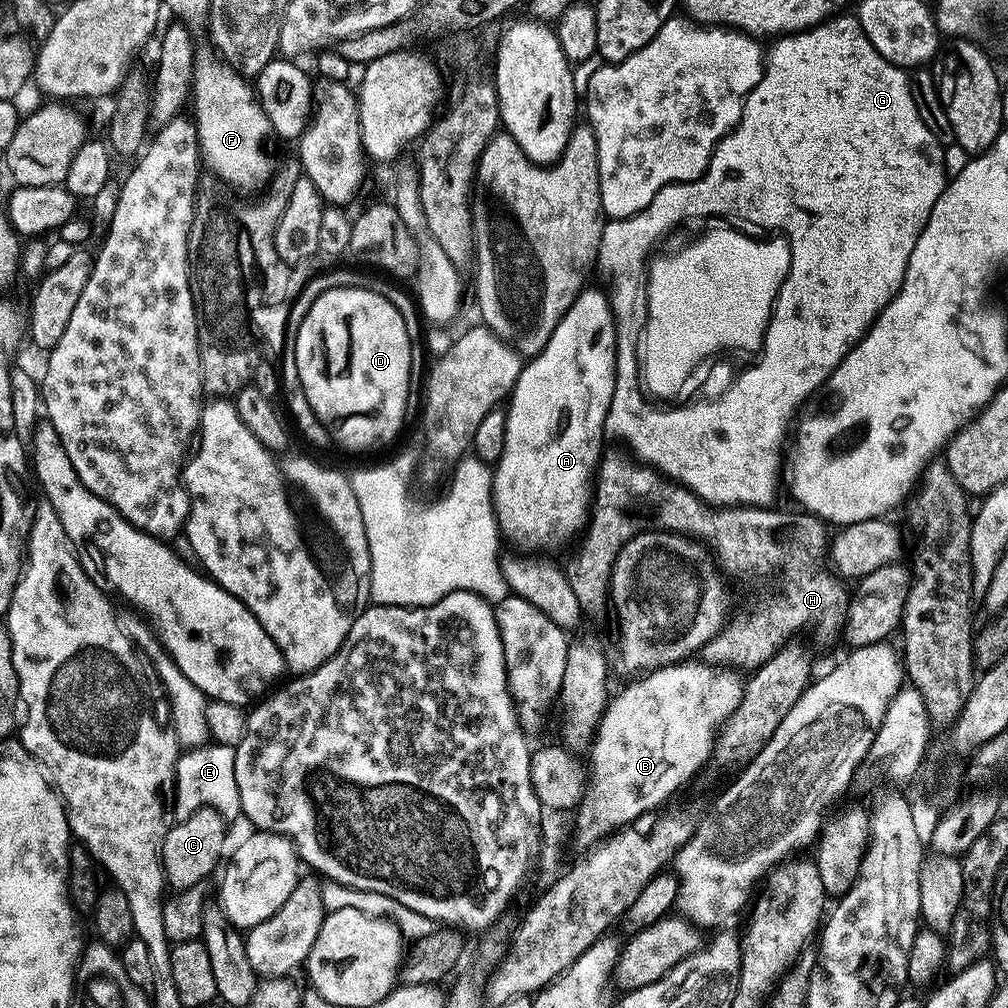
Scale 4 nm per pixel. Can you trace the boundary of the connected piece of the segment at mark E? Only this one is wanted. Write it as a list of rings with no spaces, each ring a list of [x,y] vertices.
[[[207,744],[185,751],[176,764],[176,792],[173,800],[173,819],[185,820],[201,807],[218,809],[225,821],[239,819],[242,814],[237,779],[234,778],[236,749]]]

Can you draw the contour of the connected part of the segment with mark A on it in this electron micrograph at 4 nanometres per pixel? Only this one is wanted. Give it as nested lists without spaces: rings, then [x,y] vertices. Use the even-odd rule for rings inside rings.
[[[585,290],[566,310],[566,314],[558,322],[554,334],[550,334],[550,342],[538,355],[531,357],[521,367],[520,377],[511,390],[510,399],[506,404],[506,446],[502,450],[502,458],[496,461],[492,473],[492,509],[496,511],[496,524],[499,526],[503,539],[520,548],[525,548],[525,553],[536,554],[539,548],[560,548],[568,544],[572,539],[583,533],[592,507],[594,495],[594,477],[598,471],[598,465],[605,451],[604,419],[610,410],[610,398],[614,394],[614,382],[616,381],[616,317],[613,313],[609,297],[600,292]]]

